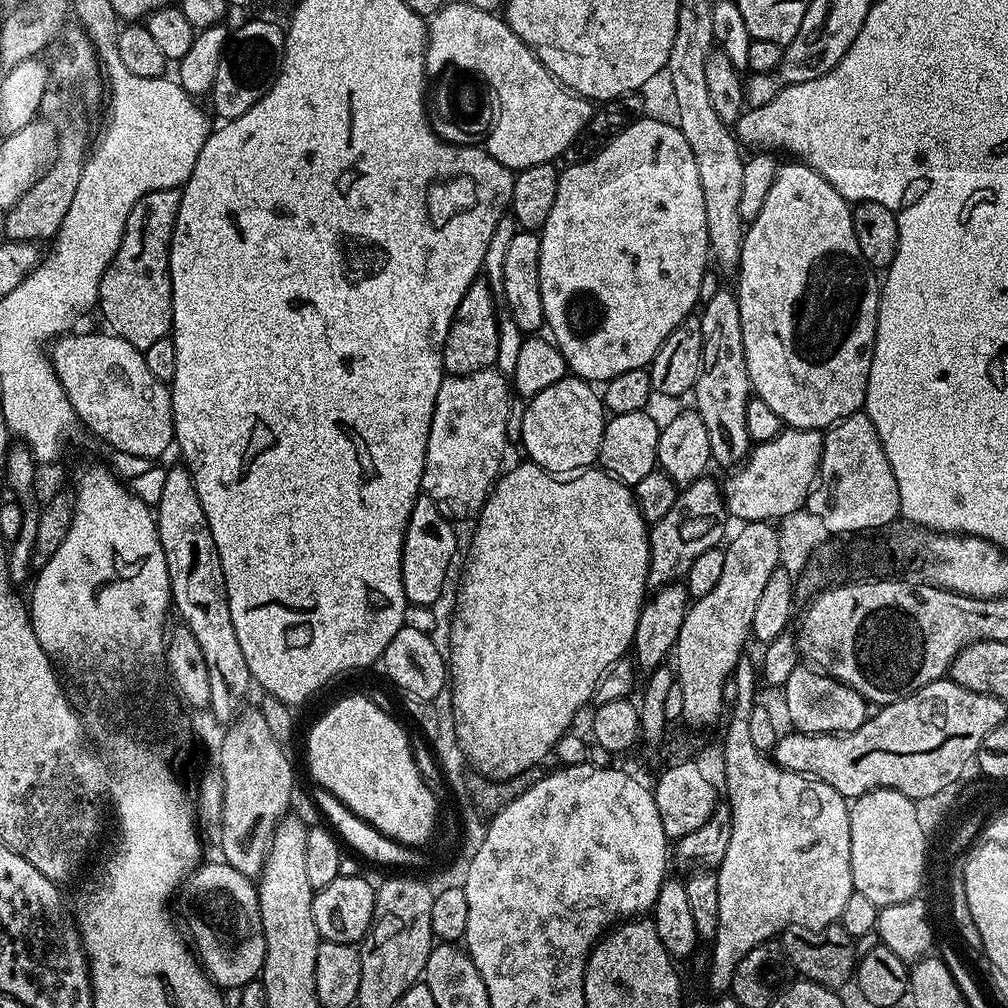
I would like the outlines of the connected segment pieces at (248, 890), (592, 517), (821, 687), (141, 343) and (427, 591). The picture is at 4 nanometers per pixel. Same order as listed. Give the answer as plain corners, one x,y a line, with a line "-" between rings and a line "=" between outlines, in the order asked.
204,862
192,873
187,888
187,931
212,983
225,990
243,988
257,979
264,970
266,938
262,930
262,914
253,877
242,874
234,870
234,866
223,862
=
523,463
509,472
507,469
492,485
491,491
483,501
484,509
480,512
480,521
477,522
476,533
472,536
472,553
468,556
468,569
464,572
464,581
461,582
460,592
458,591
456,596
456,610
452,615
452,629
446,649
457,740
464,751
467,763
491,781
509,779
528,767
547,761
547,756
550,756
557,742
575,725
572,723
575,722
580,707
595,697
598,682
607,674
608,668
629,655
634,630
638,626
640,612
646,603
644,592
649,591
650,528
640,512
635,491
624,481
609,476
596,466
571,478
561,478
545,468
539,468
537,464
=
797,666
782,685
784,708
797,732
853,732
868,721
870,705
850,686
811,666
=
163,188
147,192
142,199
134,202
130,218
126,218
126,230
116,251
116,257
106,266
100,283
98,309
109,324
113,336
121,336
139,350
149,348
152,343
165,339
172,331
172,279
170,278
170,250
172,235
178,218
180,192
175,188
=
419,495
412,507
412,513
404,535
402,550
402,586
406,590
409,605
430,606
440,594
446,591
444,579
456,552
456,532
452,524
440,513
441,505
426,495

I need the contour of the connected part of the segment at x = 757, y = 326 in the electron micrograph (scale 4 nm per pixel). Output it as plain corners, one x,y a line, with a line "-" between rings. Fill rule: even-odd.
791,162
792,164
781,163
776,169
776,177
774,178
774,186
770,186
770,194
766,194
766,202
762,202
762,210
758,210
756,217
747,225
744,234
744,245
742,246
742,254
740,255
740,267
738,275
740,275
740,288
735,289
737,300
740,302
740,321
742,322
742,342
746,350
746,370
750,374
750,382
752,383
753,393
762,402
766,402
766,406
770,406
770,410
774,410
774,414
778,414
778,418
787,427
790,428
814,428
817,430
827,430
832,425
845,420
848,416
855,416
864,407
864,399
866,398
866,386
868,385
868,375
870,374
870,362
872,361
872,347
876,341
876,311
880,305
881,281
878,279
877,273
871,264
866,262
866,258
862,258
862,250
858,250
858,238
854,238
854,222
852,221
852,208
849,201
842,198
842,194
838,194
838,190
834,190
834,186
830,186
830,182
826,182
826,178
822,178
822,174
818,174
814,168
803,162

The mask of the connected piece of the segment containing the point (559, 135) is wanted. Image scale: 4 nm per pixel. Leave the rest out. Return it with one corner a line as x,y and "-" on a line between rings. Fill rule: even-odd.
467,2
460,4
445,3
427,21
428,45
424,51
424,71
440,72
453,64
456,68
465,68
468,72
477,72
488,83
494,101
494,119
486,133
486,151
502,166
519,170
550,164
559,161
559,156
569,151
576,139
580,137
584,127
590,122
594,111
591,100
577,96
570,88
564,87
555,76
546,70
546,66
536,55
514,34
503,15
487,12
478,6
470,6

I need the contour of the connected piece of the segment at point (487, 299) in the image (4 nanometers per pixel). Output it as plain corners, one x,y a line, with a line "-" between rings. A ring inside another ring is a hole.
478,278
462,294
462,302
458,302
458,310
452,319
450,330
444,343
444,371
453,376
465,376
483,368
493,367
498,358
498,338
501,317
496,316
498,300
484,278

